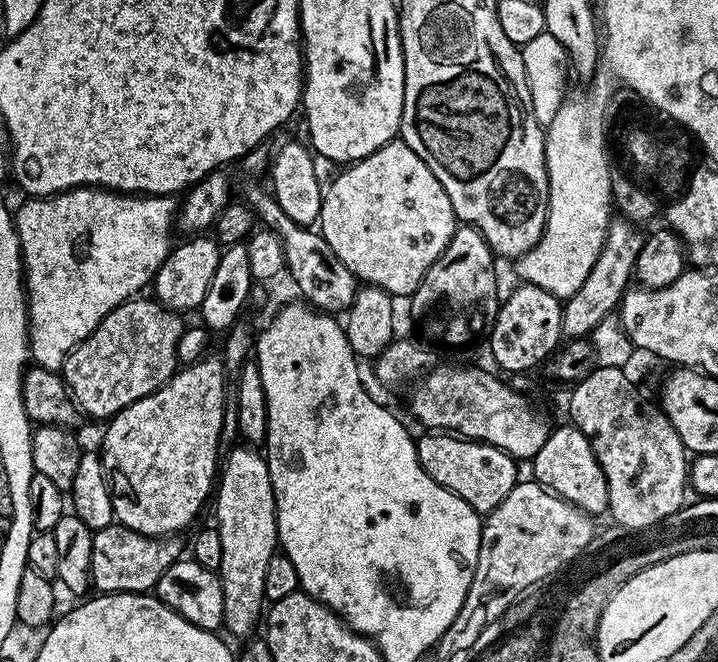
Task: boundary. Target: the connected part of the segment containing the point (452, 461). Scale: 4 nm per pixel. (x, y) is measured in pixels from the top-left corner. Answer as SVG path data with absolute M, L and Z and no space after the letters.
M455 434L424 435L428 436L419 437L416 440L416 453L418 462L422 462L422 470L426 470L426 474L430 474L430 478L434 478L434 482L438 482L438 486L458 494L458 498L462 498L462 502L470 505L475 512L481 514L492 512L498 506L498 502L502 502L502 498L506 498L506 494L510 494L510 490L514 490L514 486L518 482L518 475L516 476L518 464L513 457L500 448L482 444L479 440L466 440Z

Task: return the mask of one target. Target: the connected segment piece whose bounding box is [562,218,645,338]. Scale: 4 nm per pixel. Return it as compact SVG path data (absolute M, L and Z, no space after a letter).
M609 219L604 249L600 251L598 262L594 262L594 270L590 270L590 274L586 274L586 282L582 282L582 286L578 286L578 290L574 290L574 294L563 301L562 330L565 337L591 337L595 327L619 309L624 293L634 280L638 250L642 250L644 245L645 233L640 231L641 229L628 219Z

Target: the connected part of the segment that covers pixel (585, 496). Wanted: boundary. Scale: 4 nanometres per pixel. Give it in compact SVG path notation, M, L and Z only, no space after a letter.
M571 426L553 427L548 433L542 450L538 450L538 454L532 457L530 467L532 467L531 475L538 483L543 484L549 492L554 492L566 502L573 504L575 508L580 508L589 514L608 512L606 478L582 430Z

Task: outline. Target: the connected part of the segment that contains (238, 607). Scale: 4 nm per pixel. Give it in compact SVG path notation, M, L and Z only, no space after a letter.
M232 446L227 452L223 457L222 467L218 472L218 483L214 488L214 527L222 538L222 562L218 569L224 599L222 628L232 636L248 638L255 633L252 632L255 628L257 631L261 623L262 613L266 608L266 566L270 566L270 558L278 552L276 495L270 482L268 461L261 453L260 456L256 453L259 451L255 447Z

